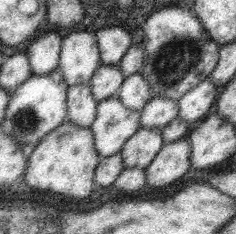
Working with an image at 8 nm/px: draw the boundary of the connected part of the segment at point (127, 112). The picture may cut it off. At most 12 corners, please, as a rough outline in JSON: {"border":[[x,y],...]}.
{"border":[[117,95],[97,102],[91,122],[100,157],[121,151],[140,111]]}

